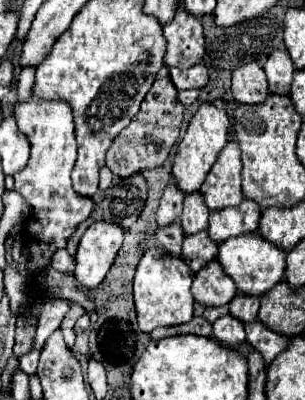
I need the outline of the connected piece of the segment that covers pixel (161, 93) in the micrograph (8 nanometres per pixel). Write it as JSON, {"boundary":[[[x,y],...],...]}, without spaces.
{"boundary":[[[160,68],[150,92],[142,100],[140,112],[134,116],[130,126],[126,126],[124,132],[118,134],[118,138],[110,146],[110,152],[106,154],[106,166],[112,170],[112,174],[120,178],[128,178],[142,170],[152,170],[162,166],[172,146],[178,140],[182,116],[184,116],[184,106],[178,102],[178,90],[170,80],[168,68]]]}

